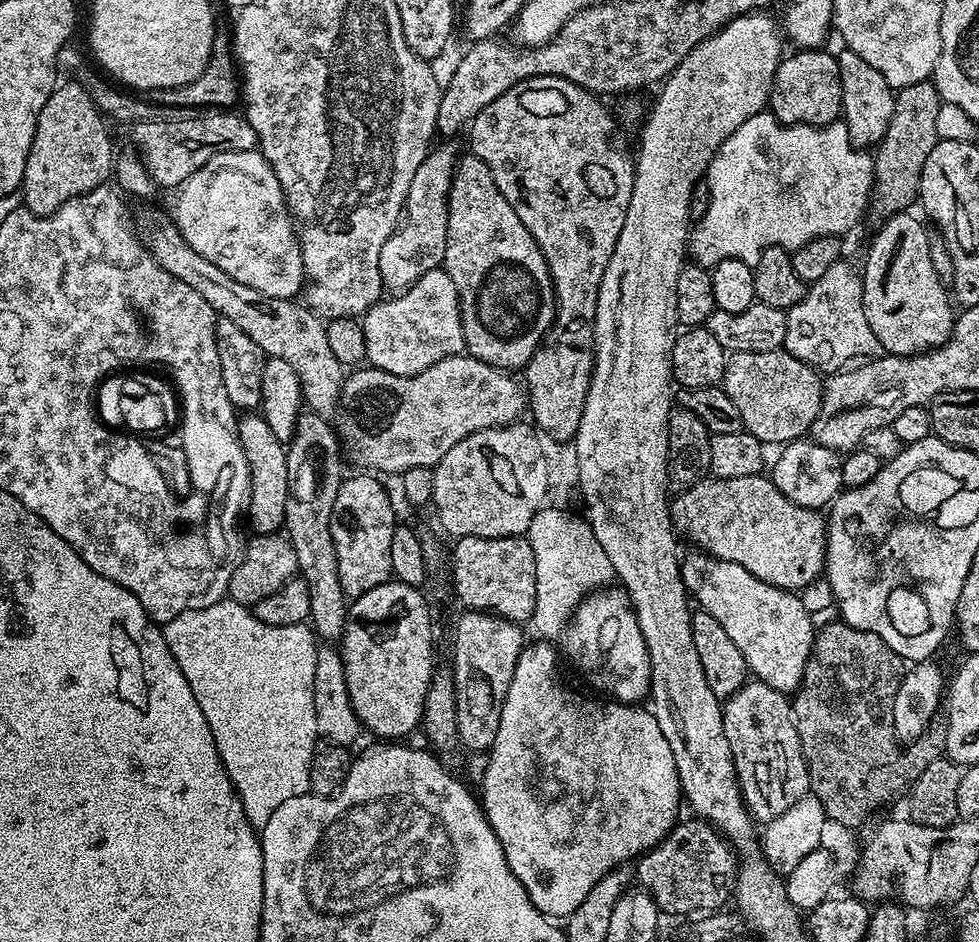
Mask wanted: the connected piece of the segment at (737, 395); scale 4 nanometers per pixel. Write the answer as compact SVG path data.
M783 350L778 352L733 351L724 365L722 387L730 398L730 402L734 402L734 407L742 418L744 431L754 434L754 438L758 438L765 446L771 446L771 444L785 446L811 433L814 418L818 418L822 406L824 380L815 368L811 368L806 362L794 358Z

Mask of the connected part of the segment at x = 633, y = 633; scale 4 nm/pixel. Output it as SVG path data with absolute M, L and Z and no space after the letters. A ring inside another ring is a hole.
M623 586L603 587L585 597L565 625L558 648L563 659L565 656L588 679L590 687L609 692L619 703L636 704L649 695L652 687L650 654L632 609L632 600Z

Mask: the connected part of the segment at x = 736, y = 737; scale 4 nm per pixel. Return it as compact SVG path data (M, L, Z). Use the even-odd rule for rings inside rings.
M746 682L730 699L723 701L724 733L730 744L730 754L736 763L736 780L744 793L744 802L753 817L769 822L785 814L786 810L804 796L809 795L808 763L804 761L802 742L798 738L796 720L792 716L792 700L768 684Z

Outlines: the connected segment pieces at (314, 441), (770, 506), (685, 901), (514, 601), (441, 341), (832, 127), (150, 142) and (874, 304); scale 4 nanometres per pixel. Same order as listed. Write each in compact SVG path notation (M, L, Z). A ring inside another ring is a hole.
M311 410L301 411L300 417L296 419L296 432L292 439L287 441L288 457L288 494L286 498L286 514L284 515L283 531L288 541L294 546L294 554L298 558L298 572L308 583L310 590L310 627L317 637L324 642L339 641L344 634L344 627L348 621L348 609L350 607L349 597L344 594L344 587L338 578L338 564L336 562L336 551L334 550L334 538L330 534L330 518L334 510L334 498L338 498L338 490L345 479L345 461L338 460L338 454L342 452L342 444L338 439L327 419L319 416Z
M767 475L747 476L718 480L704 478L687 490L681 491L680 497L670 504L672 522L677 533L689 536L699 551L710 556L717 556L726 562L738 562L742 570L750 570L754 578L766 582L774 588L784 588L787 592L799 593L800 588L821 579L824 572L824 555L828 526L825 517L817 509L807 508L792 501L785 489L767 480Z
M691 818L692 820L688 820L685 822L677 823L676 827L672 829L671 832L668 833L667 837L660 841L659 844L656 845L656 847L652 848L649 852L643 853L635 861L634 864L634 880L637 885L643 891L647 892L649 896L651 896L652 901L656 903L657 909L661 913L667 914L667 912L696 912L694 914L709 914L709 913L715 913L717 910L723 909L725 907L724 904L733 899L734 893L736 891L736 869L738 867L738 860L737 857L734 855L729 843L727 840L724 839L723 836L720 835L719 832L716 831L715 828L712 827L711 824L708 823L707 820L702 820L699 818Z
M462 536L452 548L452 588L463 607L491 612L513 622L528 622L535 610L534 553L524 536Z
M443 267L430 270L418 278L416 284L399 294L381 298L364 313L362 325L365 332L367 363L399 376L417 376L430 366L442 362L447 356L458 356L465 351L464 331L460 317L460 295Z
M765 110L746 118L726 142L716 152L712 164L706 173L708 185L710 185L710 206L706 206L706 214L701 220L695 221L690 232L690 256L695 263L705 266L714 266L723 260L741 260L755 266L762 258L762 254L768 248L787 248L795 250L809 244L816 236L843 237L843 232L848 232L864 216L864 211L870 208L872 195L872 182L874 179L874 160L865 149L855 148L852 139L848 136L848 127L843 122L817 126L815 124L783 124L771 111Z
M212 110L176 122L142 122L131 125L132 144L135 155L144 163L152 177L153 185L179 189L190 174L194 174L214 154L219 152L255 152L258 141L254 126L243 115L232 110Z
M911 211L887 217L884 229L872 240L862 267L864 313L874 338L893 356L927 354L952 336L954 300L934 272L930 233Z

